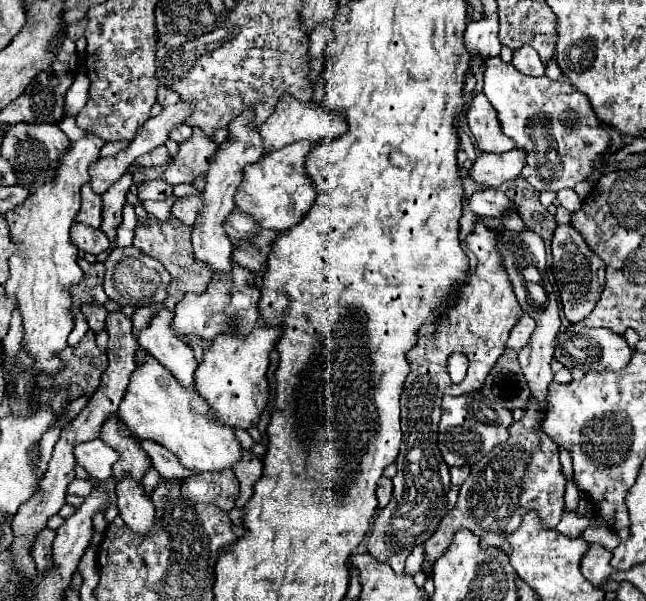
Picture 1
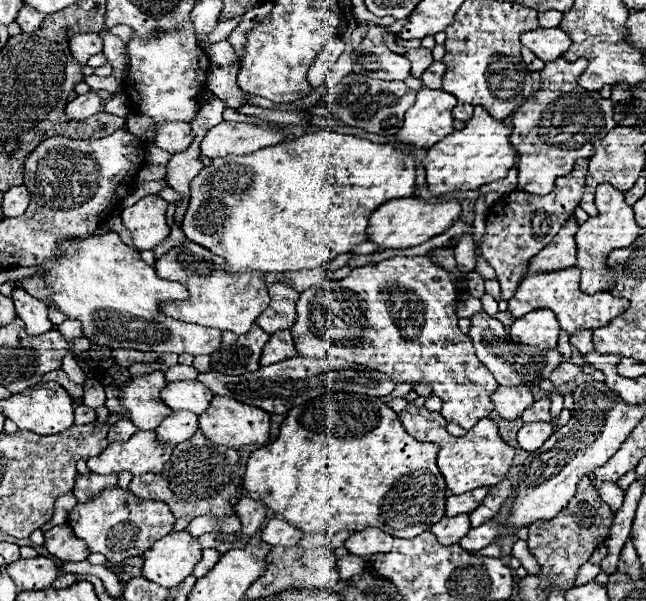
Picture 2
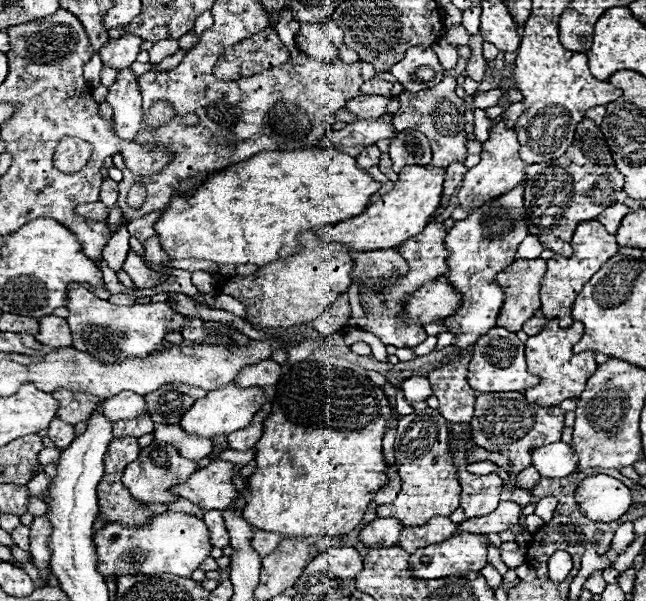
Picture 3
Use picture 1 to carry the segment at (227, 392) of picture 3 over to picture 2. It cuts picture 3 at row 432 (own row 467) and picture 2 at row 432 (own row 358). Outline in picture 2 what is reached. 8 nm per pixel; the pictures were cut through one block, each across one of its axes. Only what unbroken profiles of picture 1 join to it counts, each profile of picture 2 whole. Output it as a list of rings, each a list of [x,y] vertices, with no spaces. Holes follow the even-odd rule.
[[[150,430],[150,432],[138,432],[138,434],[134,434],[134,436],[132,436],[130,440],[126,440],[126,442],[110,442],[108,448],[106,448],[102,454],[90,458],[86,464],[88,464],[88,468],[90,468],[92,472],[96,472],[96,474],[118,474],[118,472],[124,472],[124,470],[132,472],[134,476],[146,474],[146,472],[158,474],[158,472],[162,472],[162,466],[164,466],[164,464],[168,462],[168,458],[172,456],[172,450],[174,450],[174,444],[158,442],[158,440],[156,440],[156,432]]]

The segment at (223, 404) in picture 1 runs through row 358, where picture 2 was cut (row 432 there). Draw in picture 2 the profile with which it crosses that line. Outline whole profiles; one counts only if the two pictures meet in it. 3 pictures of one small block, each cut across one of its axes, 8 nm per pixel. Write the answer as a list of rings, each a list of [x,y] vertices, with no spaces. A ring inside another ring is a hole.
[[[214,396],[214,402],[210,402],[208,410],[200,414],[200,430],[206,434],[208,440],[218,446],[240,448],[246,444],[266,444],[270,430],[270,414],[266,414],[264,410],[254,410],[254,406],[242,406],[240,402],[234,402],[234,398]]]

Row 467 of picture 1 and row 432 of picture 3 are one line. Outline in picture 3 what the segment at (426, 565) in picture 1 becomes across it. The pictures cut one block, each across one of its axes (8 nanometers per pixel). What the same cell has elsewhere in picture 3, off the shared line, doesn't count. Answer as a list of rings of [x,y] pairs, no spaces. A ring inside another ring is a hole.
[[[482,394],[476,398],[476,408],[474,408],[474,418],[470,422],[472,428],[472,436],[474,442],[486,450],[492,452],[502,452],[510,462],[512,462],[512,472],[510,472],[510,484],[516,484],[516,474],[520,474],[524,468],[528,468],[532,464],[530,454],[546,444],[558,442],[560,440],[560,432],[564,428],[564,410],[560,410],[558,406],[534,406],[532,402],[526,402],[524,394]]]

